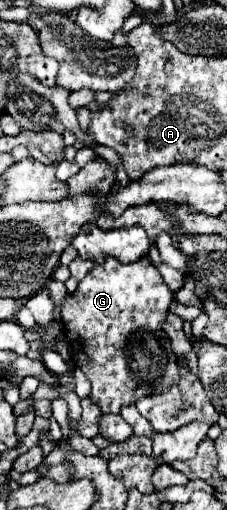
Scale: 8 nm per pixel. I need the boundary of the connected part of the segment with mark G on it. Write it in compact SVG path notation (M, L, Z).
M107 256L104 264L96 264L96 268L86 274L74 294L66 296L62 322L66 342L70 342L72 348L72 366L88 376L92 382L90 398L104 414L120 414L124 406L132 406L146 396L158 396L178 384L178 358L172 348L166 346L168 340L162 330L170 302L172 292L162 282L160 272L146 258L132 264L120 264L116 258Z

